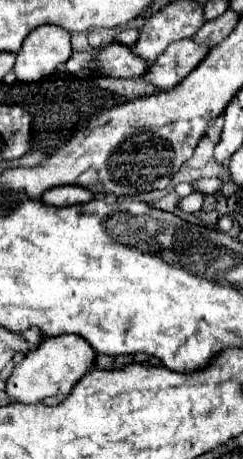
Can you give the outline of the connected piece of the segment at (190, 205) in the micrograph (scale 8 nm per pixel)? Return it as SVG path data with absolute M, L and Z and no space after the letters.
M192 192L190 196L186 196L186 198L180 200L180 206L182 206L184 212L196 214L196 212L202 210L202 202L204 202L204 194L200 194L200 192Z

